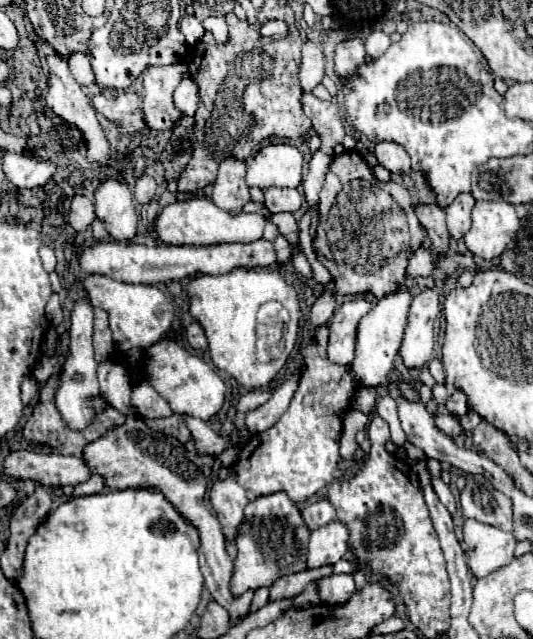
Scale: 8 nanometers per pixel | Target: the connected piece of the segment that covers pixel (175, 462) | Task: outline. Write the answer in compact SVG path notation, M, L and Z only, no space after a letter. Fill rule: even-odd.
M127 417L127 421L121 427L111 429L101 439L89 443L83 451L83 457L93 473L99 473L105 477L105 485L109 489L125 489L125 487L153 487L197 527L201 537L199 547L199 565L201 573L205 577L205 585L213 599L225 607L231 615L231 619L241 619L249 613L249 603L253 599L253 591L247 591L239 599L235 599L229 591L229 579L233 573L233 559L225 551L225 537L221 531L221 523L217 517L211 515L211 511L203 505L203 497L207 491L207 481L213 473L213 455L199 455L197 451L187 449L183 443L179 443L175 437L151 431L143 419L139 417Z

